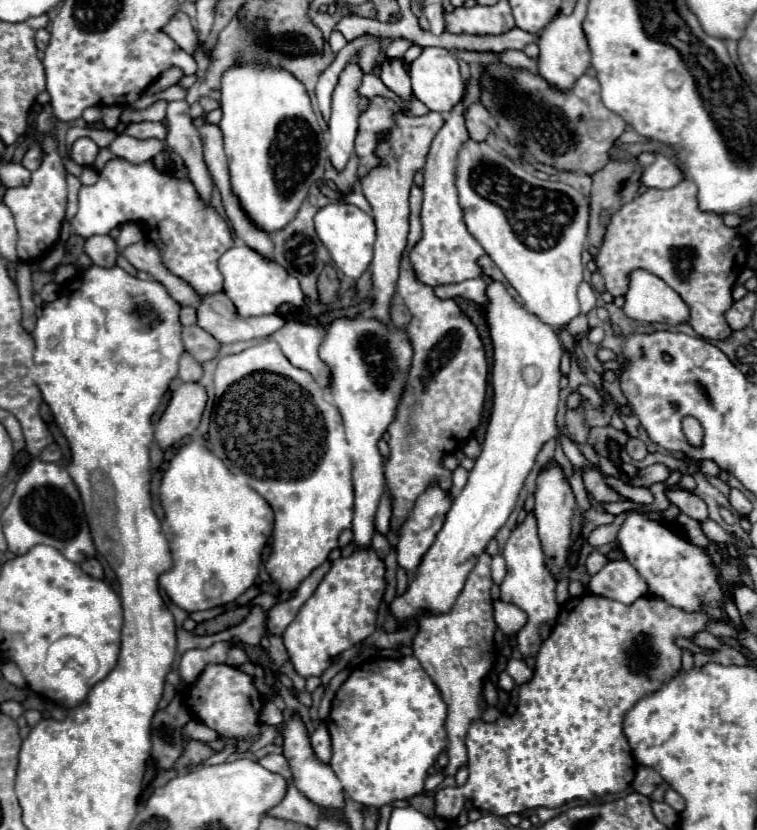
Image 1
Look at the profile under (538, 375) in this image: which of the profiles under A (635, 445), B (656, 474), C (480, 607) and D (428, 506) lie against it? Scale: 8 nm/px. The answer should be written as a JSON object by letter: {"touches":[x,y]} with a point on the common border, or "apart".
{"A":"apart","B":"apart","C":{"touches":[458,593]},"D":{"touches":[435,535]}}

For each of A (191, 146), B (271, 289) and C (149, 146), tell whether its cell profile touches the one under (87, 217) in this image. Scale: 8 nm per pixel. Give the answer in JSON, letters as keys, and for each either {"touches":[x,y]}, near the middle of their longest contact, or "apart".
{"A":{"touches":[195,191]},"B":{"touches":[219,268]},"C":{"touches":[133,163]}}

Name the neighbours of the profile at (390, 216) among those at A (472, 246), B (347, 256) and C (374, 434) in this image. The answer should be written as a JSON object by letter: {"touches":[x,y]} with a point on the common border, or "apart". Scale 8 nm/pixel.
{"A":{"touches":[431,142]},"B":{"touches":[373,242]},"C":{"touches":[377,320]}}

